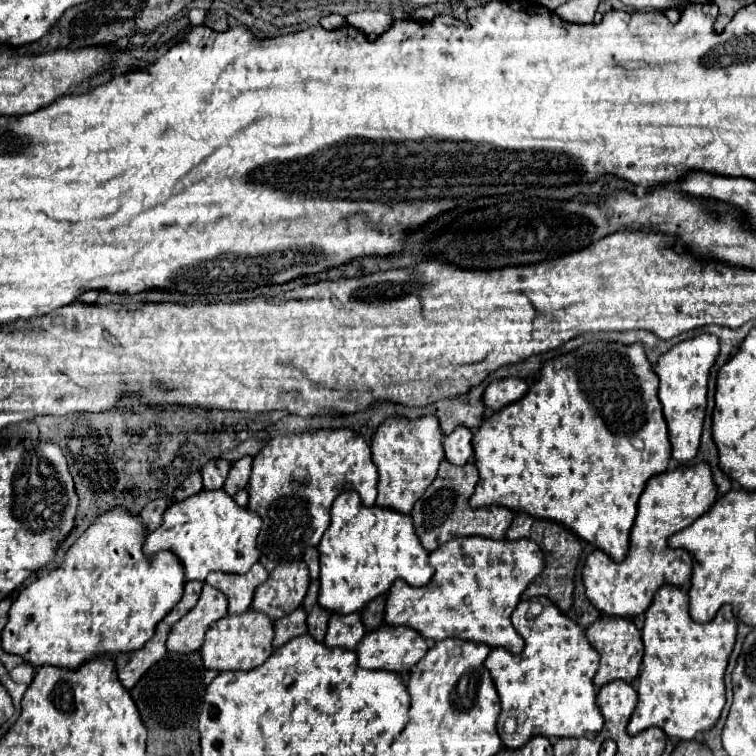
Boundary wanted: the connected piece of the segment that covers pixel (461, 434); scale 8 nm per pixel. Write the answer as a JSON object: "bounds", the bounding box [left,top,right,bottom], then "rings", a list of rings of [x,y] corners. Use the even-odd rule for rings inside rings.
{"bounds":[444,425,474,465],"rings":[[[458,425],[450,435],[446,435],[444,453],[446,453],[446,459],[452,461],[454,465],[464,465],[466,461],[470,461],[474,455],[472,431],[464,425]]]}

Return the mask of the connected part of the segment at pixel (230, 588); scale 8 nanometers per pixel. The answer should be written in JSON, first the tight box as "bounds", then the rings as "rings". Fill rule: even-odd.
{"bounds":[206,563,268,613],"rings":[[[256,563],[248,573],[220,573],[212,571],[206,577],[206,583],[220,589],[228,597],[228,613],[244,613],[250,609],[254,591],[260,583],[268,579],[268,571],[262,563]]]}

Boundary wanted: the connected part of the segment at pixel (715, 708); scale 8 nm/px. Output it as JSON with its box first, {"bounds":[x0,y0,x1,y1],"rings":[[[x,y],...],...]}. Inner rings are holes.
{"bounds":[628,585,736,739],"rings":[[[662,585],[652,599],[652,605],[644,613],[644,659],[642,671],[638,677],[638,705],[630,717],[628,731],[640,733],[648,727],[660,727],[666,735],[678,739],[694,739],[698,733],[712,729],[716,725],[720,711],[726,703],[724,691],[724,671],[728,665],[728,657],[732,653],[736,641],[736,617],[732,607],[726,604],[720,608],[712,621],[696,623],[688,615],[688,591],[676,585]]]}

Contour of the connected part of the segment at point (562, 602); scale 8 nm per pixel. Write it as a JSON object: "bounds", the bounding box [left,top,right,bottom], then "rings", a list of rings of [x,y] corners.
{"bounds":[506,513,582,611],"rings":[[[518,513],[512,527],[506,533],[508,539],[532,539],[544,553],[546,557],[546,567],[544,573],[540,573],[530,585],[528,589],[522,593],[522,599],[530,599],[530,597],[550,597],[550,601],[554,601],[554,605],[560,611],[568,611],[574,603],[574,575],[576,575],[576,565],[582,553],[582,541],[580,537],[576,537],[576,533],[572,533],[568,527],[556,523],[556,521],[548,521],[548,519],[538,519],[532,517],[528,513]]]}

